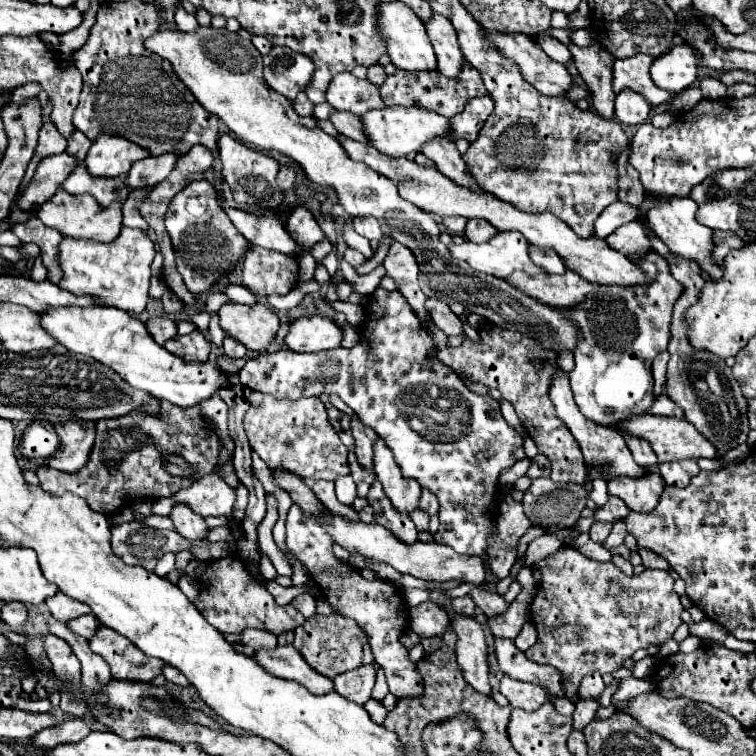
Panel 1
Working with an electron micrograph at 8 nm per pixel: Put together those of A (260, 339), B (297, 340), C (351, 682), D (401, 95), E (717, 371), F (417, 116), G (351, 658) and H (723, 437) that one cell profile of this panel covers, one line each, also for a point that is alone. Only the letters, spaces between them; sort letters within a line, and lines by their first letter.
A
B
C
D
E H
F
G

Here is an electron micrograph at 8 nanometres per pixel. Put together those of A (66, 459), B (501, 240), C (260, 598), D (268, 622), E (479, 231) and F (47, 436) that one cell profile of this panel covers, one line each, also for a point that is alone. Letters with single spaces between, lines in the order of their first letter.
A
B
C D
E
F

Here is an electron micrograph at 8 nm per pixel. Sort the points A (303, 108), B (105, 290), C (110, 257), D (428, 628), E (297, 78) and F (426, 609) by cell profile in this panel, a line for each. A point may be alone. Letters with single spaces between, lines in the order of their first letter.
A
B C
D F
E

